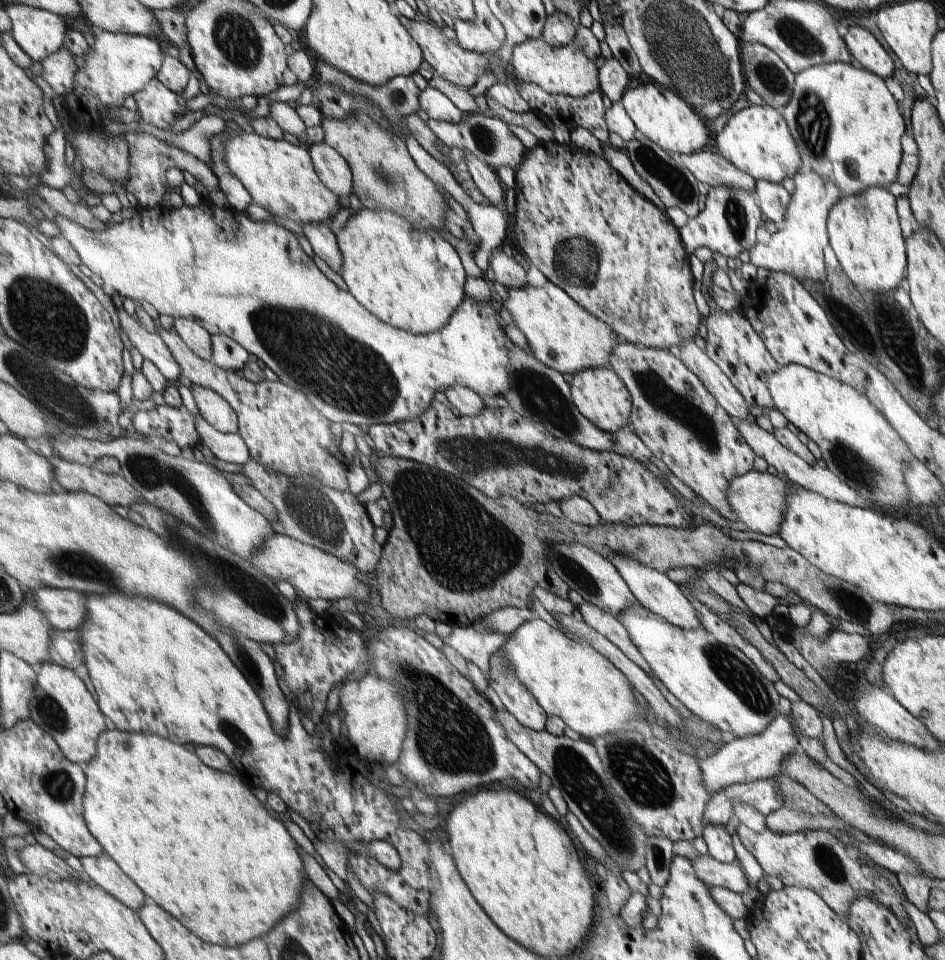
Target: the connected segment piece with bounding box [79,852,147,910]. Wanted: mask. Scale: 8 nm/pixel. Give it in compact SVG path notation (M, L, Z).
M103 852L95 858L79 858L79 862L85 878L89 878L91 884L103 888L107 894L111 894L131 910L139 910L147 902L145 894L135 886L131 878L125 876L125 872L109 854Z

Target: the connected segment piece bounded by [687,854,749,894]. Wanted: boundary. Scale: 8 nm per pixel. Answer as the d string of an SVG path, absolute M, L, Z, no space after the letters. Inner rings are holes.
M697 856L697 858L687 858L695 876L707 886L707 888L725 888L735 894L745 894L747 890L747 878L745 872L739 864L719 864L715 858L707 856Z

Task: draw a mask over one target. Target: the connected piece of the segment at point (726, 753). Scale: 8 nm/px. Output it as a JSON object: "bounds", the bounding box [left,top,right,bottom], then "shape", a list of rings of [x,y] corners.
{"bounds":[697,714,799,796],"shape":[[[779,714],[775,720],[771,720],[765,726],[763,732],[753,736],[743,736],[743,738],[735,738],[735,736],[727,738],[727,742],[719,746],[719,752],[711,756],[703,756],[697,762],[701,772],[701,786],[713,796],[735,784],[751,784],[757,780],[775,778],[781,774],[781,760],[793,750],[799,750],[799,744],[789,726],[789,720],[785,720],[785,716]]]}

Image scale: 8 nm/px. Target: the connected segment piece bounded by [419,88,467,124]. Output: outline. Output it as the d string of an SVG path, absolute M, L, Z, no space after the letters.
M425 88L419 92L419 110L425 110L429 120L451 122L451 124L459 124L467 116L467 114L459 112L449 102L449 98L445 98L441 92L437 92L433 88Z

